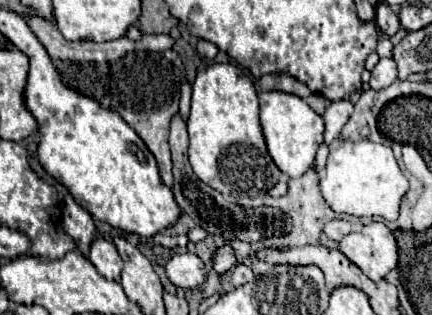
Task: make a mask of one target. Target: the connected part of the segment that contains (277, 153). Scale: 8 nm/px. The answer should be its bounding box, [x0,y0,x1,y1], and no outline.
[259,92,323,178]

